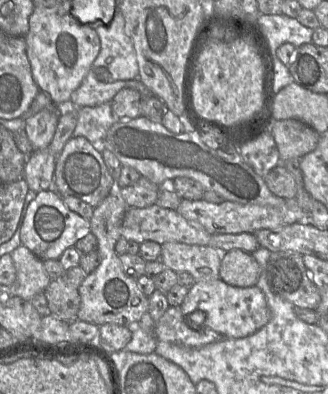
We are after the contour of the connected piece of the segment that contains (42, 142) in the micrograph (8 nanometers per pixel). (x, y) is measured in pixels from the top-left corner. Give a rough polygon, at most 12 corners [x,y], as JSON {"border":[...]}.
{"border":[[57,107],[23,116],[34,150],[48,149],[59,118]]}

